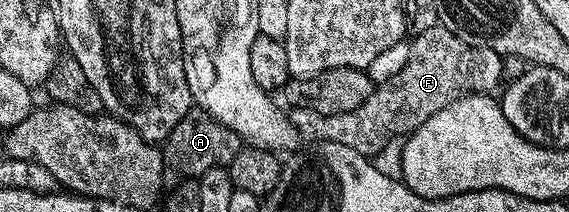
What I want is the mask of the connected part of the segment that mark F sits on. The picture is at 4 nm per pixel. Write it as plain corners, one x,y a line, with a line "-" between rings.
441,26
424,30
413,37
404,68
394,78
377,85
364,106
356,106
356,110
348,110
348,114
331,116
295,108
289,113
290,121
299,137
306,139
307,136
315,142
340,142
373,158
392,139
415,132
432,114
444,110
453,100
493,93
493,88
503,83
502,64
503,57
496,50
464,42
456,38
452,30

